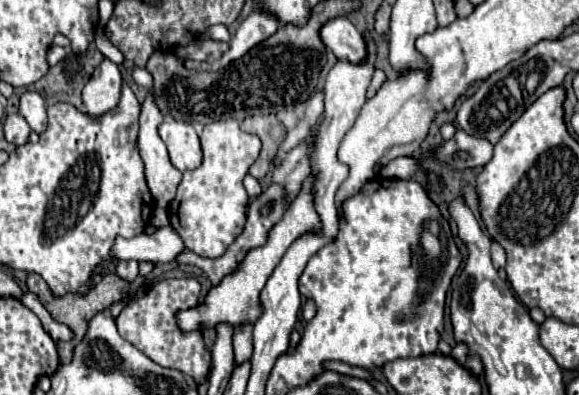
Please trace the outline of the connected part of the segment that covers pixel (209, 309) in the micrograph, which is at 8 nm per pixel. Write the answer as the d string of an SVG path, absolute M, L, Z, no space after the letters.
M308 175L302 183L302 191L296 195L292 205L286 209L284 217L270 229L268 239L262 247L250 249L238 267L226 275L218 285L210 287L204 301L196 307L190 307L186 311L178 311L178 327L186 333L190 331L204 331L214 329L218 323L230 323L232 327L238 327L242 323L256 323L258 315L262 315L262 303L260 303L260 291L264 289L266 279L272 275L276 265L280 263L286 249L304 233L310 231L322 231L322 221L318 219L316 207L314 207L314 175Z

